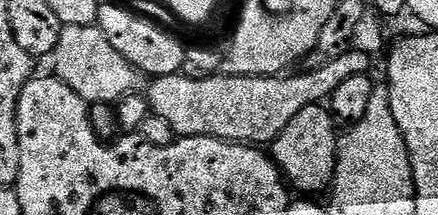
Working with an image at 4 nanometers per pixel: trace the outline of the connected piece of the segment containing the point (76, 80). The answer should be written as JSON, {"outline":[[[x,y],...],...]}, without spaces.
{"outline":[[[98,25],[91,27],[64,27],[60,32],[60,44],[54,52],[56,59],[55,78],[62,80],[78,97],[82,97],[85,103],[119,104],[125,95],[133,94],[136,87],[142,82],[142,76],[110,41],[106,41],[106,33]]]}

